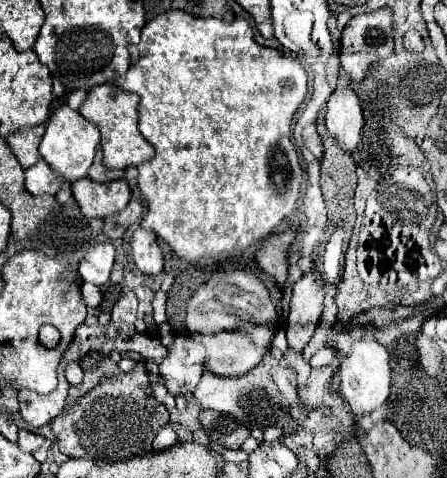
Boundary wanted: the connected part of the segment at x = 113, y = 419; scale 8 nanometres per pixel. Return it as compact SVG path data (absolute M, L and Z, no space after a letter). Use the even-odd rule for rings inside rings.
M137 362L133 370L105 378L101 384L77 398L77 402L67 406L61 416L53 418L49 426L65 456L89 458L95 462L119 462L151 452L153 438L167 422L167 408L151 394L145 362Z

